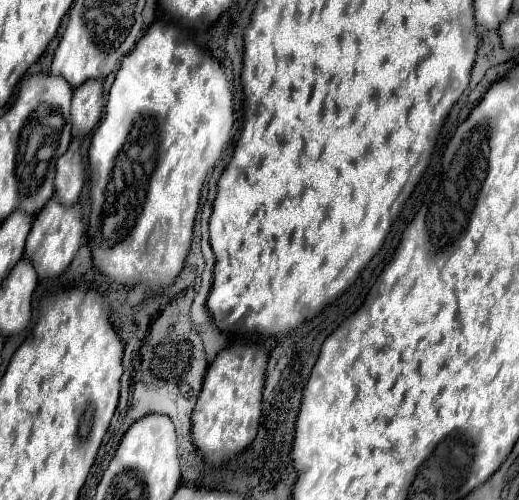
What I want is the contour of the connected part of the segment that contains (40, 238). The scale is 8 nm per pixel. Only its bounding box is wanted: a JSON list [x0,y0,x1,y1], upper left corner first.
[24,196,84,278]

